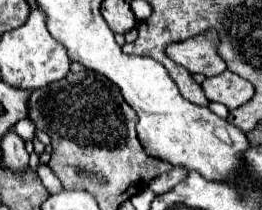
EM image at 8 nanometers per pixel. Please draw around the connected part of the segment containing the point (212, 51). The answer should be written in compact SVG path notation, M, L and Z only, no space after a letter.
M210 31L168 45L166 55L172 61L188 67L190 73L202 73L204 77L214 77L226 71L224 61L216 53L216 45L218 45L216 33Z

